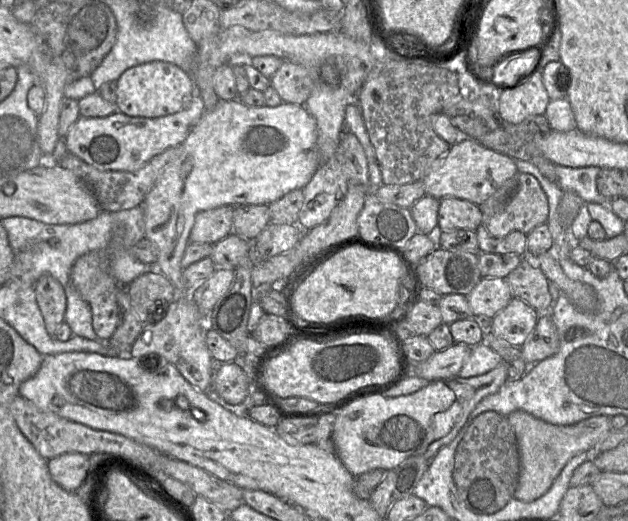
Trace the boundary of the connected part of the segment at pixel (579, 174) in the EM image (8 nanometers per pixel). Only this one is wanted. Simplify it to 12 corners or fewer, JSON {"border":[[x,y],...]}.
{"border":[[555,165],[556,183],[585,203],[609,206],[597,189],[597,166]]}

